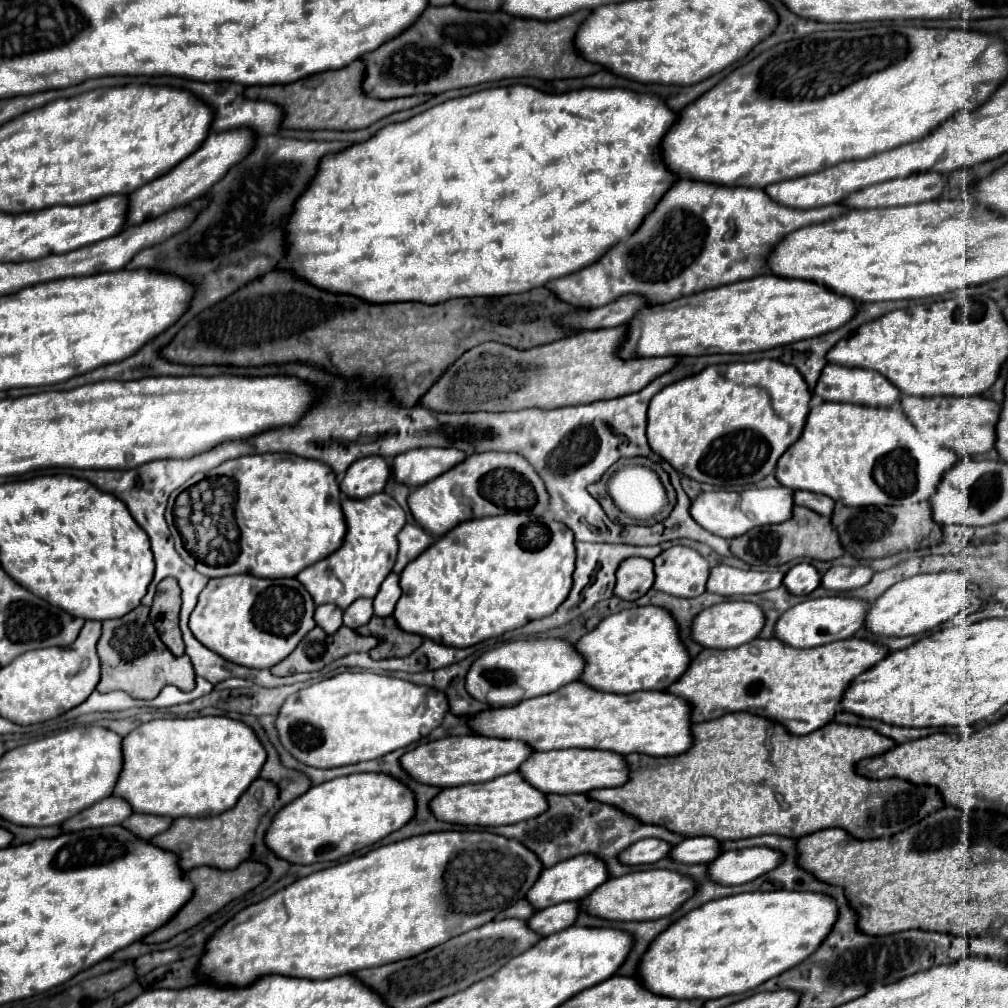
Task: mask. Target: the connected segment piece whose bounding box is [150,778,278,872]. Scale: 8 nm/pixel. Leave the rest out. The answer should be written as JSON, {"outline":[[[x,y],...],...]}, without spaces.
{"outline":[[[258,778],[240,796],[240,800],[234,808],[230,808],[218,816],[208,816],[208,818],[194,818],[194,820],[192,818],[176,818],[172,822],[172,826],[166,832],[154,836],[150,840],[150,844],[176,854],[178,866],[184,872],[188,872],[190,868],[196,868],[196,866],[212,866],[218,870],[232,870],[240,862],[248,860],[248,856],[252,852],[250,838],[254,836],[262,816],[272,808],[272,804],[276,800],[278,800],[276,784]]]}

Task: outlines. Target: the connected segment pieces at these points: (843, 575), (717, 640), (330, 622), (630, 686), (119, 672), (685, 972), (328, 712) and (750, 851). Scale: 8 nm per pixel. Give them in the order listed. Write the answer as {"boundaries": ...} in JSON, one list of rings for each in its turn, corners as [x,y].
{"boundaries":[[[[832,566],[824,576],[822,576],[822,588],[826,590],[834,590],[834,592],[846,592],[846,590],[854,590],[860,588],[864,584],[870,582],[872,578],[872,570],[866,566],[856,566],[856,568],[848,568],[848,566]]],[[[722,602],[704,608],[692,620],[692,640],[702,648],[736,648],[758,636],[764,626],[762,610],[752,602]]],[[[322,604],[316,606],[316,614],[314,614],[316,624],[324,630],[324,632],[336,632],[342,626],[342,610],[336,608],[336,604]]],[[[638,606],[606,616],[592,632],[574,642],[574,646],[584,656],[584,672],[578,682],[598,692],[632,694],[638,690],[664,690],[690,664],[690,656],[678,638],[676,620],[668,610],[658,606]]],[[[138,606],[118,620],[102,622],[102,638],[98,642],[102,678],[96,686],[98,692],[124,690],[132,698],[150,700],[156,698],[166,684],[172,684],[182,692],[194,688],[194,668],[190,658],[186,654],[176,658],[172,656],[172,652],[168,652],[158,632],[154,630],[148,612],[150,612],[148,606]]],[[[748,892],[710,900],[690,910],[650,942],[638,962],[636,976],[658,996],[672,996],[678,1000],[712,1000],[728,994],[742,994],[806,960],[828,936],[836,918],[836,902],[830,896],[814,892]]],[[[342,672],[294,692],[282,704],[276,730],[282,746],[302,764],[336,768],[380,758],[438,728],[448,712],[442,692],[374,672]]],[[[744,848],[722,852],[714,862],[708,864],[708,876],[718,884],[736,886],[774,870],[780,864],[780,858],[780,852],[772,848]]]]}

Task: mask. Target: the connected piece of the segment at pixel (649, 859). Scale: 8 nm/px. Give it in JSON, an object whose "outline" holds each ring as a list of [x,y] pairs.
{"outline":[[[644,838],[634,842],[630,848],[624,848],[624,852],[620,852],[618,860],[626,866],[638,866],[638,864],[654,864],[656,860],[664,858],[668,854],[670,846],[662,840],[656,838]]]}

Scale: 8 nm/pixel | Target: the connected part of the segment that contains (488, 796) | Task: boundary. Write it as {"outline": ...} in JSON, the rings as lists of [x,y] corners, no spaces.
{"outline":[[[506,774],[498,776],[490,782],[482,784],[466,784],[456,788],[444,788],[434,796],[430,802],[430,812],[436,820],[448,822],[448,824],[462,824],[462,826],[502,826],[502,824],[516,824],[520,820],[538,816],[546,808],[546,796],[528,786],[528,782],[518,774]]]}

